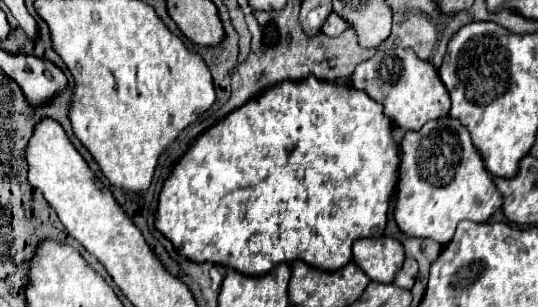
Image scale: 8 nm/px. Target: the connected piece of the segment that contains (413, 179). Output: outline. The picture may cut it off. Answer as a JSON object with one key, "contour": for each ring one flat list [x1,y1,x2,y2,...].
{"contour":[[451,116,427,122,417,132,407,132,399,146,399,182,395,198,395,222,407,236,431,238,449,244,461,220,487,222,501,208,503,194,477,156,467,128]]}

